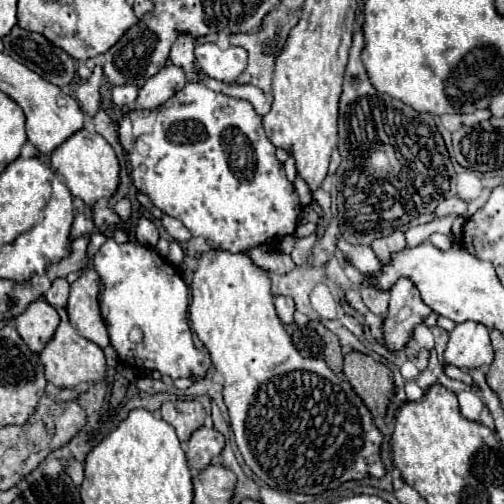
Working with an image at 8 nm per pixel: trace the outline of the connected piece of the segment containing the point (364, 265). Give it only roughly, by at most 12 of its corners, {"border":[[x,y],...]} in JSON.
{"border":[[337,236],[337,248],[351,264],[375,274],[379,260],[371,246],[353,246]]}

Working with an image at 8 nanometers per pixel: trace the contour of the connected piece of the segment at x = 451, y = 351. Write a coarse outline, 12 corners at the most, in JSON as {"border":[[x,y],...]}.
{"border":[[457,324],[445,362],[461,370],[493,362],[489,330]]}

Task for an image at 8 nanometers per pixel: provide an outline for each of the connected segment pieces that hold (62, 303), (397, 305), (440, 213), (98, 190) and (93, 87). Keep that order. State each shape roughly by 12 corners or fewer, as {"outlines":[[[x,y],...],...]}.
{"outlines":[[[57,278],[45,300],[53,308],[65,308],[69,282]],[[407,278],[389,294],[381,332],[391,352],[403,350],[431,308]],[[459,198],[443,200],[433,212],[435,218],[465,214],[467,204]],[[85,128],[53,154],[51,168],[75,198],[111,198],[119,164],[107,140]],[[101,66],[75,92],[81,110],[95,118],[99,110]]]}

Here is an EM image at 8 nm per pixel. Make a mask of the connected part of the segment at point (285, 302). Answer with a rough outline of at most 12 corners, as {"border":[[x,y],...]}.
{"border":[[275,296],[277,316],[293,324],[295,302],[289,296]]}

